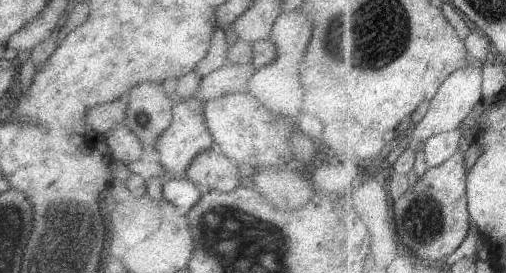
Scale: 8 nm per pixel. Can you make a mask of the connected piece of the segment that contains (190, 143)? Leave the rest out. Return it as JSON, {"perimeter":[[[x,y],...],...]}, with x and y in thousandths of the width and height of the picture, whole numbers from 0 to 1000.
{"perimeter":[[[375,363],[344,377],[336,407],[340,421],[338,451],[300,524],[300,560],[304,564],[298,571],[298,582],[310,593],[322,619],[328,652],[366,652],[366,630],[379,579],[401,549],[413,546],[415,538],[423,542],[417,498],[403,462],[399,374],[401,366]]]}

